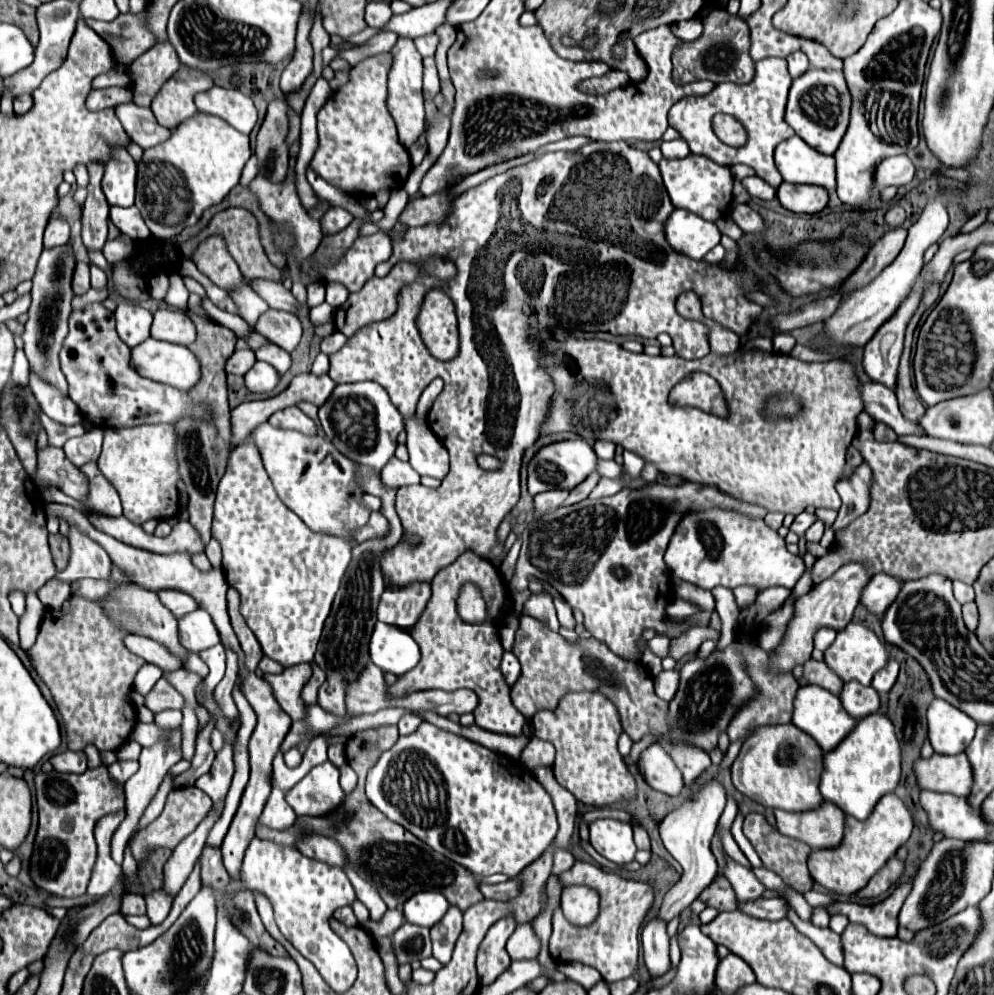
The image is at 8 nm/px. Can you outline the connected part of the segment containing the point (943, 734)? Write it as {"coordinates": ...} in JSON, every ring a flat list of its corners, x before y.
{"coordinates":[[934,699,928,707,930,743,936,753,956,755,962,753,976,733,976,721,958,707,952,707,944,699]]}

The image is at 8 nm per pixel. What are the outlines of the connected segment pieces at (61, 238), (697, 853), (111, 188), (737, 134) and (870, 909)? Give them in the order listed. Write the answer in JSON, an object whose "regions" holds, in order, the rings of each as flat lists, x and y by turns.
{"regions":[[[52,217,44,231,44,247,66,245,70,239,70,225,62,217]],[[710,781,694,795,692,801,674,809,660,823,660,837,664,841,664,847,684,869,684,875,680,877,680,881,664,897,664,903,660,909,660,917,664,921,670,921,674,915,682,913,682,909,688,907,692,901,696,901,700,897,700,893,714,881,716,859,710,851,710,841,716,831,716,823,724,811,724,805,726,805,726,793,724,793,722,785,718,781]],[[118,149,112,161,104,169,102,191,110,205,132,207,136,197,136,175,138,165,126,149]],[[716,115,714,117,714,131,720,141,732,147,742,147,748,141,748,133,744,125,732,115]],[[912,883,900,885,888,899,876,903,876,905,860,905,852,901,832,901,824,909,830,915,846,915,852,923,858,923,866,927,876,937,896,937,898,929,898,911,910,893]]]}

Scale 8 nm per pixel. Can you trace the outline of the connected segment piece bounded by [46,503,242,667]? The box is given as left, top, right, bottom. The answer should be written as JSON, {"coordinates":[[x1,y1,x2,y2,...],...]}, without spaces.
{"coordinates":[[50,503,47,505,46,514,48,516,64,517,68,523,76,523,84,533,88,533,88,537,92,537,96,543,100,543,100,545,108,551,110,559,112,559,120,569,124,569,124,573,130,575,136,585,140,585,140,587,144,587,144,589,148,589,148,591,180,589,180,591,192,595,192,597,198,601,198,605,200,605,202,609,206,609,206,611,212,615,212,621,214,621,214,625,218,627,222,641,226,641,226,643,240,655,240,667,242,667,242,649,240,649,238,639,236,639,236,635,234,635,234,631,232,631,232,625,230,625,230,619,228,619,228,611,226,611,226,591,228,591,228,583,226,583,226,579,224,579,222,568,212,568,208,573,204,573,204,571,200,571,198,567,194,567,192,557,190,557,186,551,184,551,184,553,182,553,182,551,180,551,180,553,172,553,172,555,160,555,160,553,150,553,150,551,136,549,136,547,130,547,130,545,126,545,126,543,120,543,118,539,114,539,114,537,110,537,110,535,98,531,84,515,80,515,78,510,68,505]]}

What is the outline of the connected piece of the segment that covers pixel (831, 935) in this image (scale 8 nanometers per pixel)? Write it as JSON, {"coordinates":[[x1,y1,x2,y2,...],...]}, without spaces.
{"coordinates":[[792,911,788,917,792,919,792,923,796,923,796,927,798,927,806,937,810,937,810,939,820,947,820,951,822,951,832,963,844,967,844,951,842,951,842,941,840,941,840,935,838,935,838,933,834,933,832,929,820,929,820,927,812,925,812,923,806,923,806,921,802,921,794,911]]}

